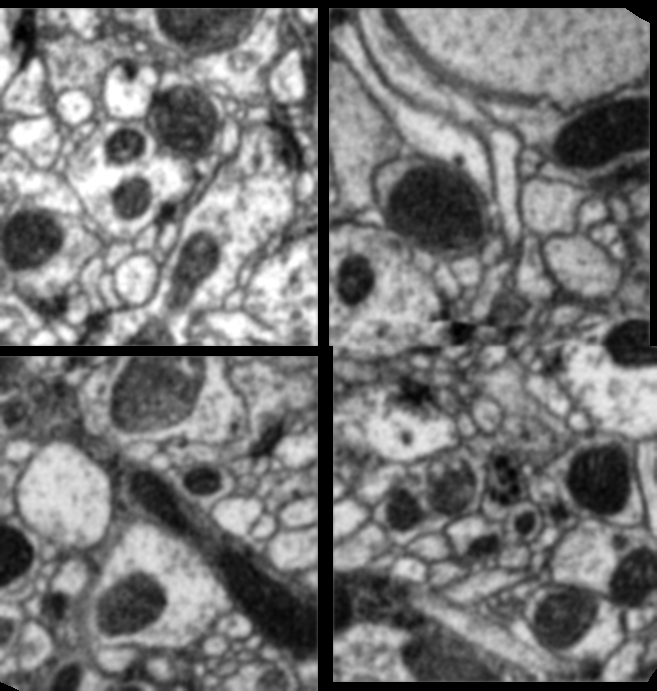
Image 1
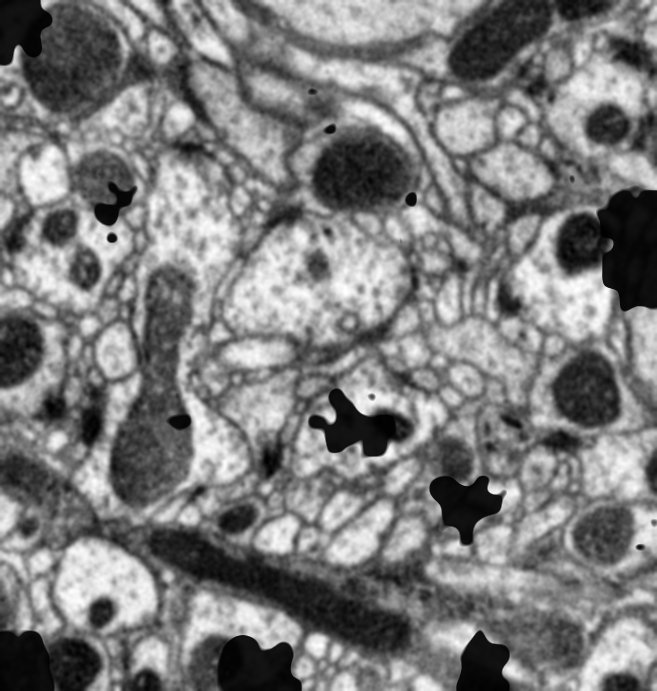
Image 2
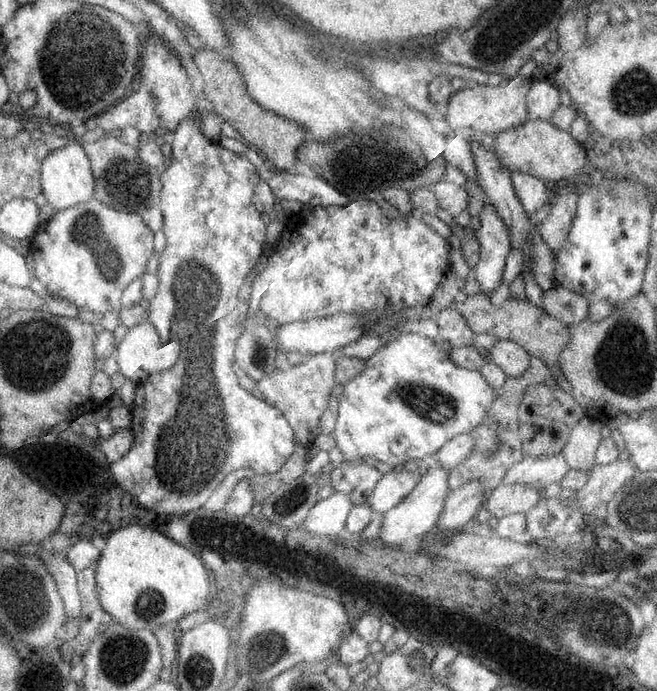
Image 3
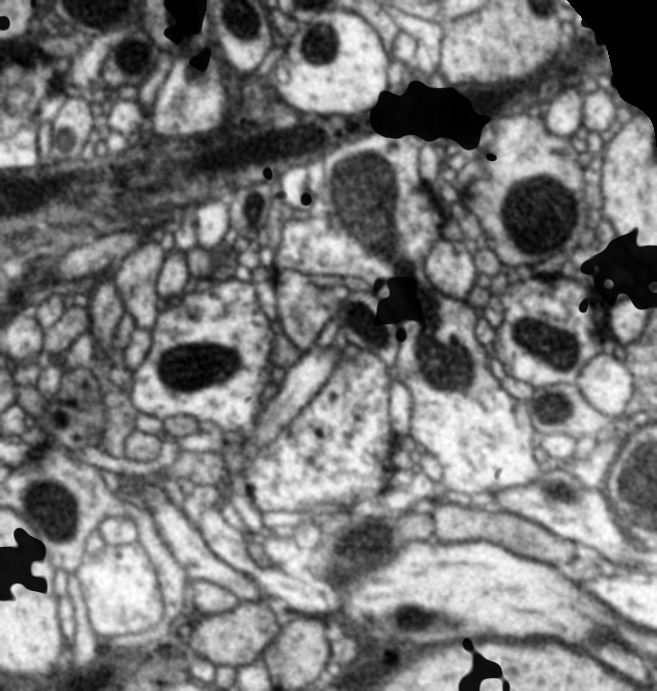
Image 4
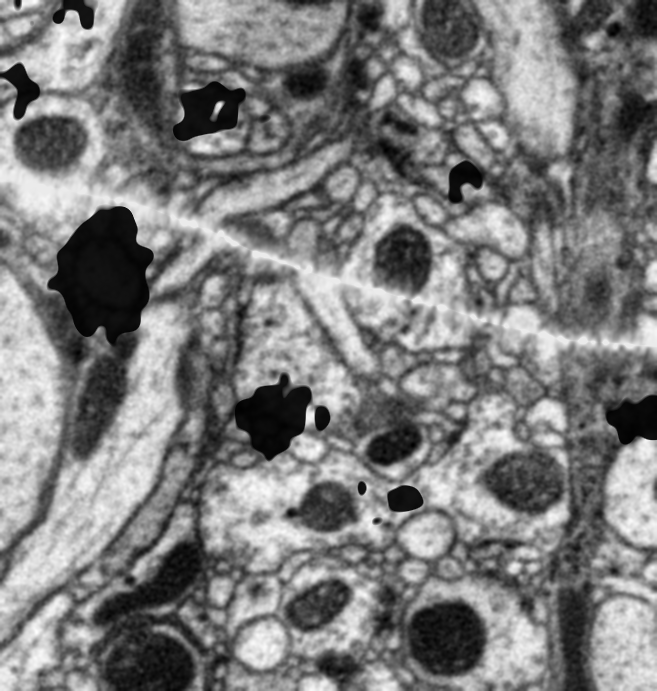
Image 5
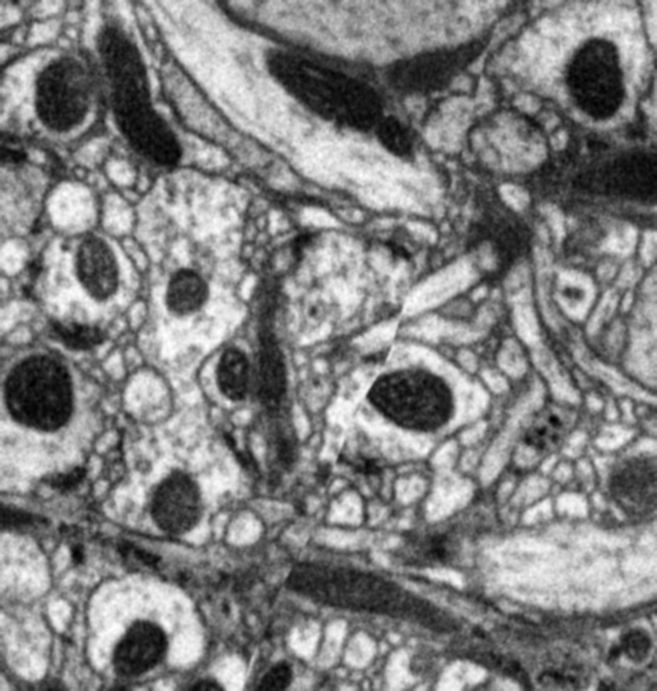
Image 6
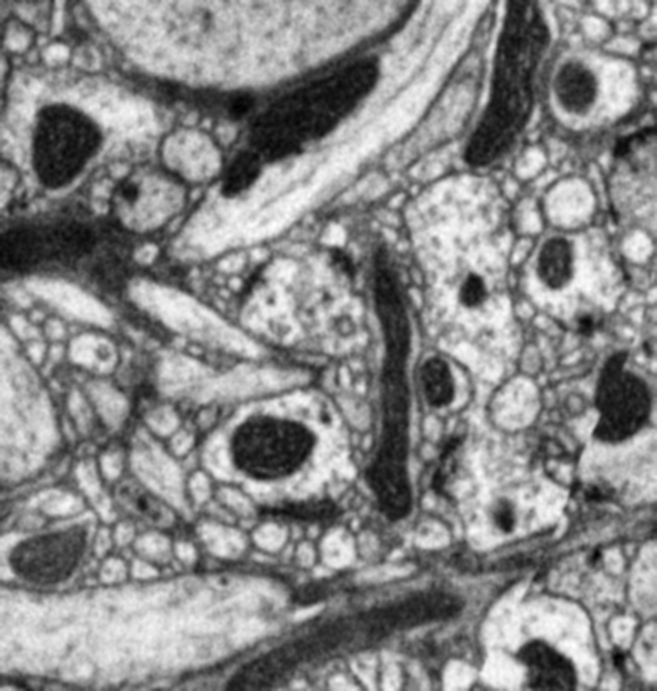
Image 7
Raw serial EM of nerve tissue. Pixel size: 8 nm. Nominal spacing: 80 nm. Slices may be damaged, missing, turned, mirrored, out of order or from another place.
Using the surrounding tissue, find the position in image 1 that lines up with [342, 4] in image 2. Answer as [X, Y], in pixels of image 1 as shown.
[480, 44]

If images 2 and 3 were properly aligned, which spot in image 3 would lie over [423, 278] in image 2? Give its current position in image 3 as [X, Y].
[458, 258]

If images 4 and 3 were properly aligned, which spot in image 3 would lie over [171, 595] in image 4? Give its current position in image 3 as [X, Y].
[568, 218]

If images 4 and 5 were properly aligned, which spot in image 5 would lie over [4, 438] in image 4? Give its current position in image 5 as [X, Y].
[395, 60]

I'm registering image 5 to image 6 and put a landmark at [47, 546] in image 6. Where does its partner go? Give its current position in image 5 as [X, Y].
[596, 601]

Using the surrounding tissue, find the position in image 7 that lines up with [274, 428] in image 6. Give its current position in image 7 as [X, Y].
[397, 441]

